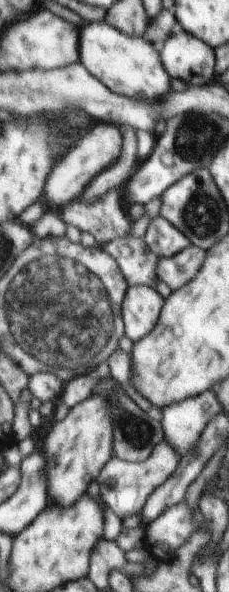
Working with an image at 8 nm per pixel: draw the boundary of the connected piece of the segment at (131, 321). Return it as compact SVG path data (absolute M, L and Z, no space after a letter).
M146 285L129 287L121 308L125 336L133 343L148 336L160 321L164 306L165 300L155 288Z

